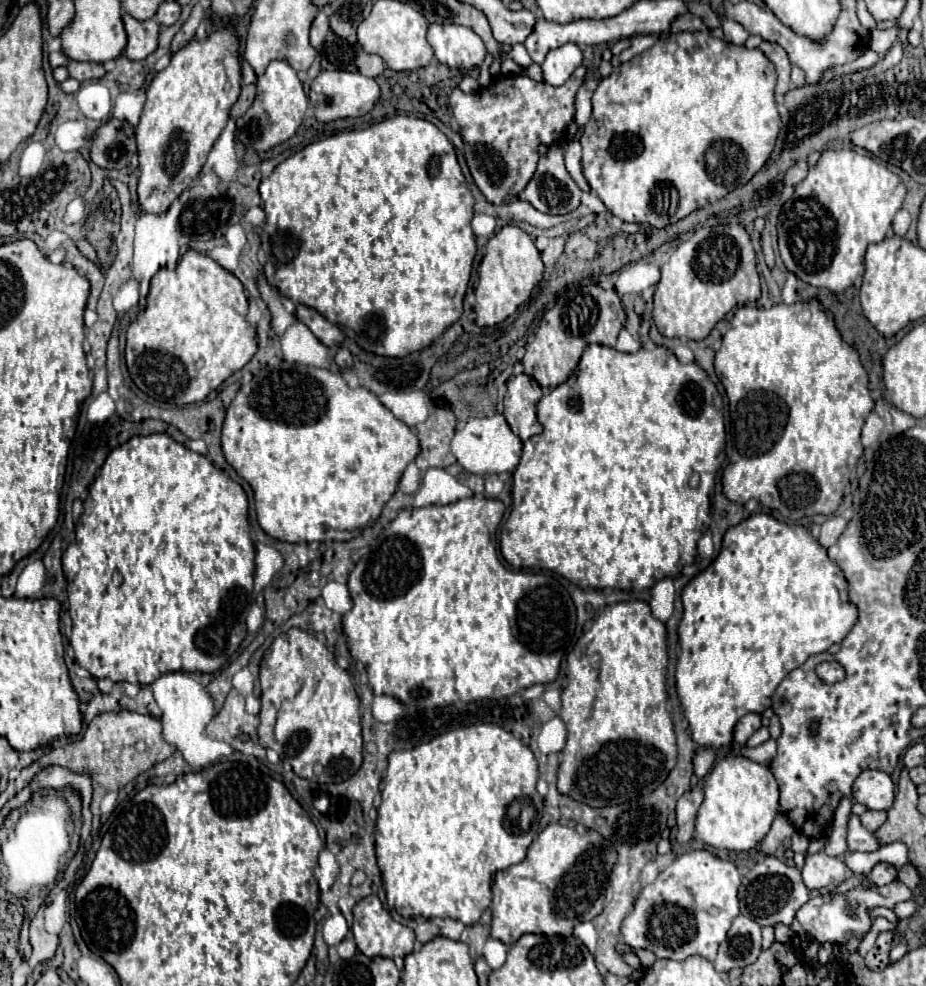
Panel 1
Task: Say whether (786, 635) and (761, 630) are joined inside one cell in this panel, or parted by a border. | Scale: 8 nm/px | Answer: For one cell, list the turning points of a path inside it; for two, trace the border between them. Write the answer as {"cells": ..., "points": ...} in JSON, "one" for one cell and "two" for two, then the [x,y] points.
{"cells":"one","points":[[788,629]]}

